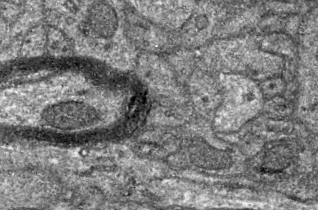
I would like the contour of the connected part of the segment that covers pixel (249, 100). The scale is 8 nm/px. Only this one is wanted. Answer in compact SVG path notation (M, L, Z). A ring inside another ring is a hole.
M219 72L214 76L222 95L221 104L211 115L215 133L236 132L262 113L266 97L260 82L239 73Z

